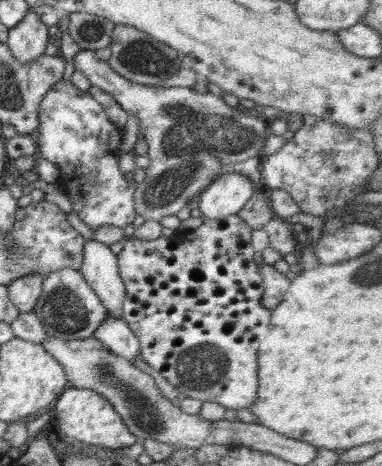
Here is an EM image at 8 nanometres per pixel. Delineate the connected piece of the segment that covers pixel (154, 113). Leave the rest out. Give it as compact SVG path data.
M82 49L74 59L75 69L81 71L92 86L110 93L127 113L135 113L139 119L139 132L147 142L147 153L150 159L145 169L145 179L136 185L134 193L135 214L145 220L157 221L168 216L177 216L190 199L200 195L210 183L221 174L221 168L229 163L239 163L251 157L262 158L266 138L270 134L269 122L261 119L258 110L247 112L229 106L223 98L211 92L196 92L190 87L161 87L135 83L115 73L108 61L96 56L96 50Z

